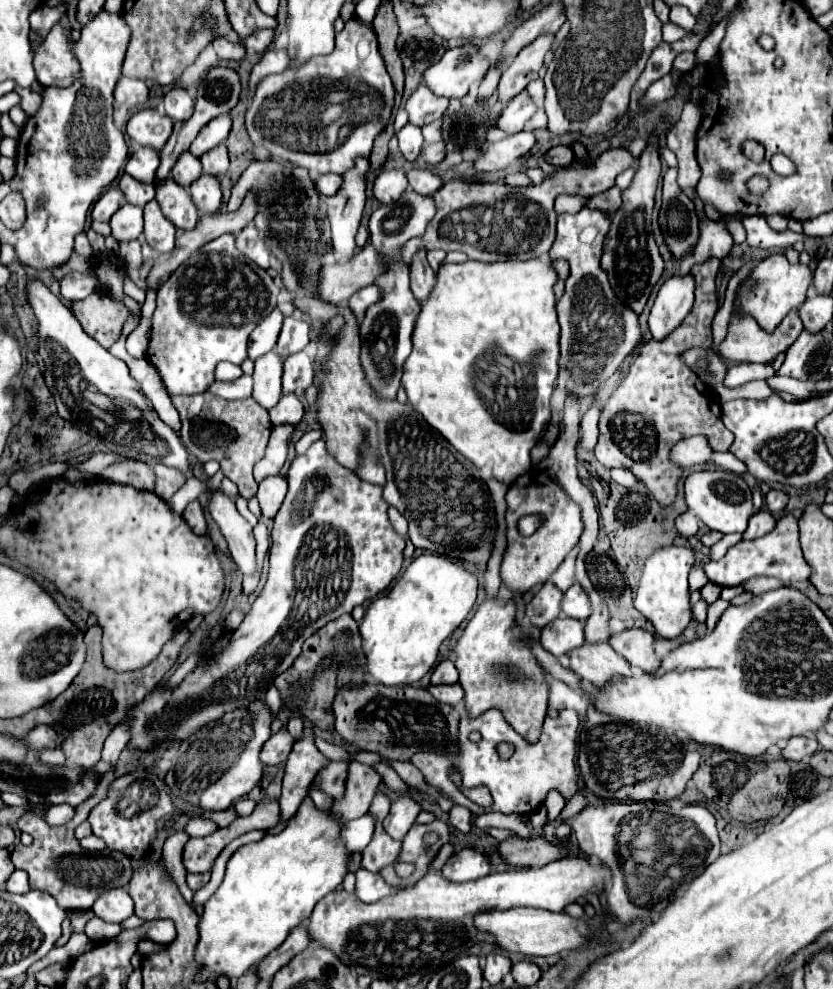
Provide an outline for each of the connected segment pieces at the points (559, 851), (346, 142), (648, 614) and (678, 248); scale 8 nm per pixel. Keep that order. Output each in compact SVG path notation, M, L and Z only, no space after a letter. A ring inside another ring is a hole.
M516 835L514 839L506 839L498 843L498 855L512 867L538 868L556 859L564 859L568 851L570 851L568 843L566 845L550 843L538 835L530 839Z
M350 19L350 21L346 21L344 29L342 29L340 33L336 33L336 39L334 39L334 51L332 51L330 55L312 57L312 59L306 61L304 65L300 65L300 69L286 69L284 73L268 75L268 77L264 77L264 79L256 85L256 91L254 91L252 103L250 103L248 109L246 109L246 131L248 131L248 135L250 135L250 139L252 139L254 145L258 145L258 147L266 147L266 149L270 151L270 155L276 157L276 159L290 161L290 163L294 163L294 165L306 167L310 173L338 173L338 175L342 175L344 171L348 171L348 169L354 165L354 159L356 159L358 155L362 155L362 157L368 157L368 155L370 155L370 151L372 151L372 143L374 143L376 135L388 125L388 119L390 119L392 107L394 107L394 85L392 85L390 75L388 75L388 71L386 71L384 59L382 59L382 55L380 55L380 47L378 47L376 33L374 33L374 29L372 29L370 25L362 23L360 19ZM324 95L328 95L336 105L342 105L342 109L344 109L342 115L336 117L330 125L324 125L324 123L322 123L322 119L320 119L322 109L318 111L318 107L322 107L322 103L324 103Z
M670 545L654 551L644 565L644 573L640 585L636 589L634 607L654 625L656 635L664 639L676 639L690 621L694 621L694 613L690 607L690 591L688 591L688 573L694 563L692 549Z
M670 167L662 185L662 209L658 219L670 251L680 259L698 243L698 217L694 203L676 183L676 167Z

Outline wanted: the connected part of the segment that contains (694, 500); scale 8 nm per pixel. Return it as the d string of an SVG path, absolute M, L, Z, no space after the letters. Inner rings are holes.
M700 469L692 471L684 481L684 499L688 509L712 531L720 533L744 533L748 519L754 511L752 491L742 475L724 469Z

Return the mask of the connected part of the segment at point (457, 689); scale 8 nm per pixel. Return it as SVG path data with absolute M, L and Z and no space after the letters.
M458 683L454 685L428 685L428 691L438 699L438 701L444 701L446 705L460 705L462 697L464 697L464 691Z

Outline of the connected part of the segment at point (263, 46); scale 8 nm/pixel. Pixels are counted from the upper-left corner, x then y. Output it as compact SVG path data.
M262 29L262 31L254 31L248 39L244 39L246 49L254 49L258 53L264 53L268 49L268 45L272 43L274 31L272 29Z

